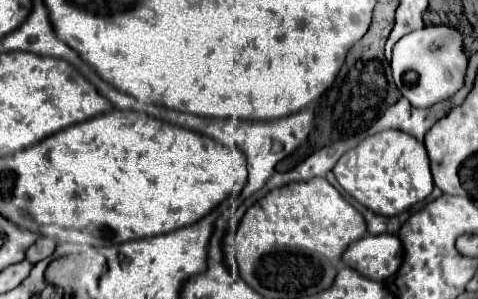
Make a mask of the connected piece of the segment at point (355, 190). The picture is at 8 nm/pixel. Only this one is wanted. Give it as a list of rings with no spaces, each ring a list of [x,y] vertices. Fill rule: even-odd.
[[[383,130],[367,136],[359,146],[339,158],[333,172],[339,184],[357,202],[381,216],[397,216],[433,192],[433,176],[425,144],[397,130]]]

